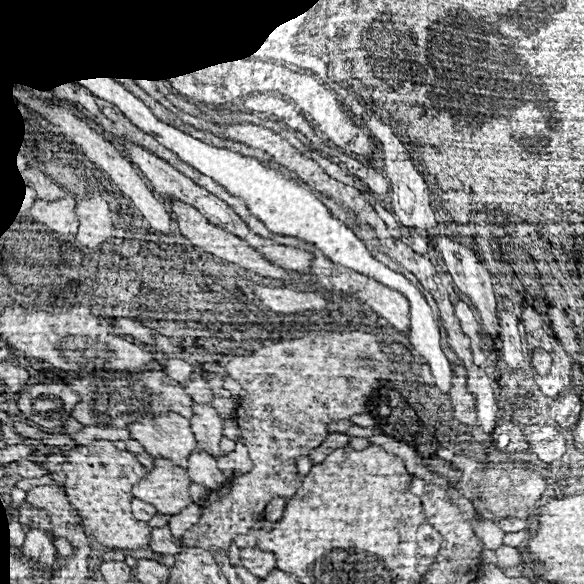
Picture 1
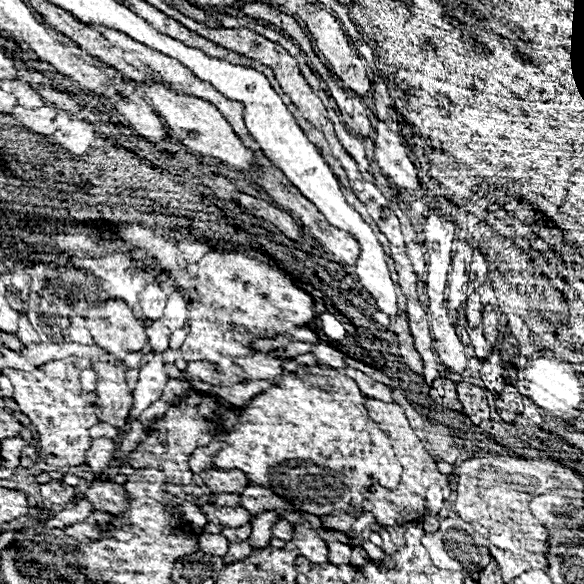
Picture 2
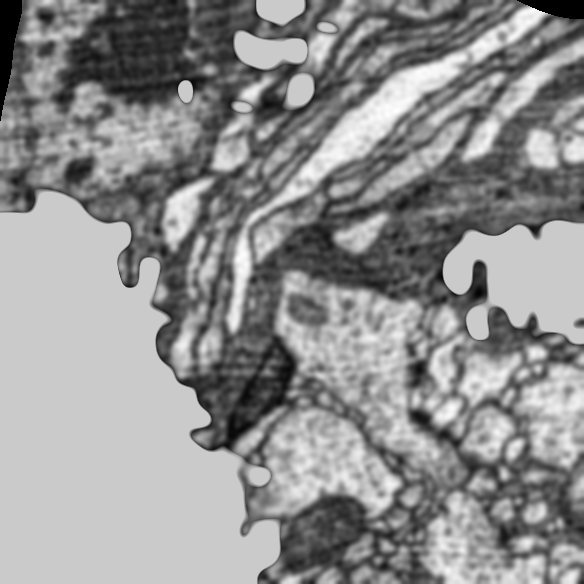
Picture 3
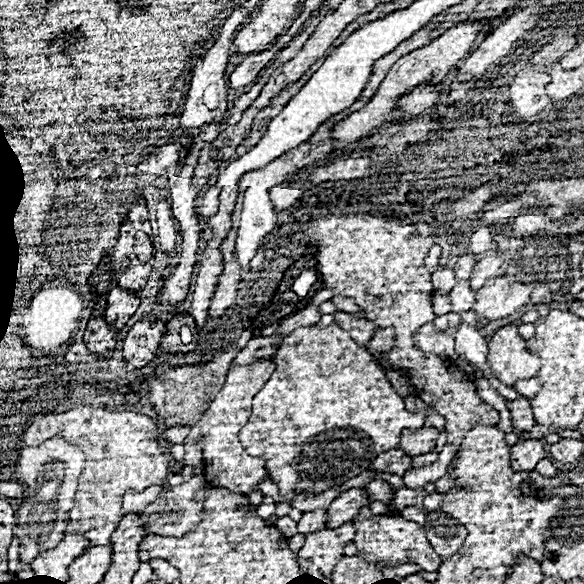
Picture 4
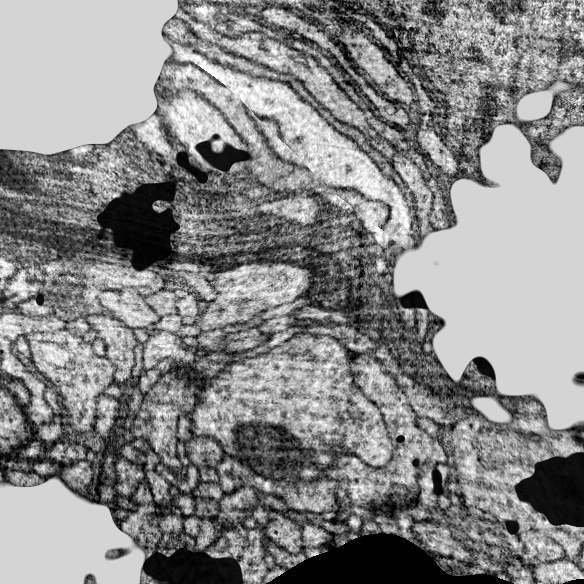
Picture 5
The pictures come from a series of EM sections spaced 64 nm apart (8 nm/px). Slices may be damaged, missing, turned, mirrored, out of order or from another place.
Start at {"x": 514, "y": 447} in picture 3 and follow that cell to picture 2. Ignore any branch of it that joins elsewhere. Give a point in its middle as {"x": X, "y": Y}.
{"x": 100, "y": 431}

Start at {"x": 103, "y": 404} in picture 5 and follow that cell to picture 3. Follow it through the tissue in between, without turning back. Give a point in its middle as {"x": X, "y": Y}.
{"x": 479, "y": 484}

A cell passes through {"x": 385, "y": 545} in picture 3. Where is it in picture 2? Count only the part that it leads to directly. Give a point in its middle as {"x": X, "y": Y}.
{"x": 282, "y": 529}

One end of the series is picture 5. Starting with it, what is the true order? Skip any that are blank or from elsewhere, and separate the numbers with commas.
5, 2, 4, 1, 3

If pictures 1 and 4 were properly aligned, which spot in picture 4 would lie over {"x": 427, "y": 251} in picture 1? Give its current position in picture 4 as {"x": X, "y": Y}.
{"x": 199, "y": 139}

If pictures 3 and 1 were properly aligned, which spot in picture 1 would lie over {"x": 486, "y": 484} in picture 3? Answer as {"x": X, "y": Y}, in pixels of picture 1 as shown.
{"x": 166, "y": 543}

